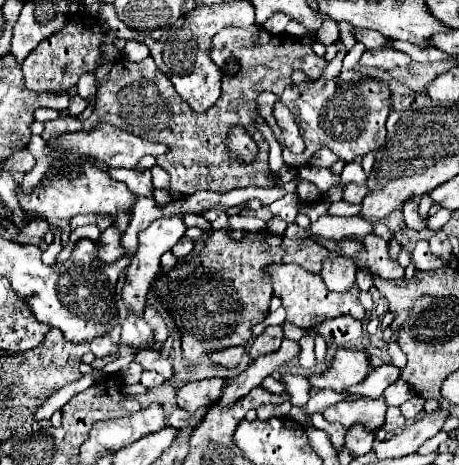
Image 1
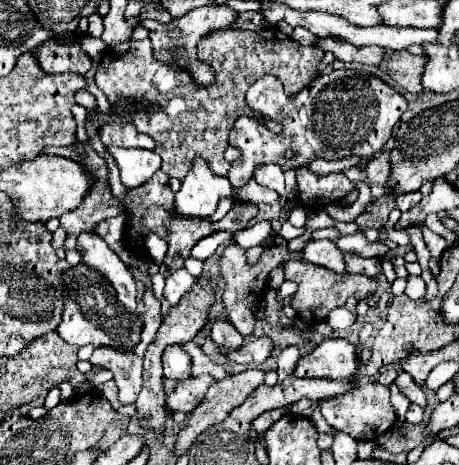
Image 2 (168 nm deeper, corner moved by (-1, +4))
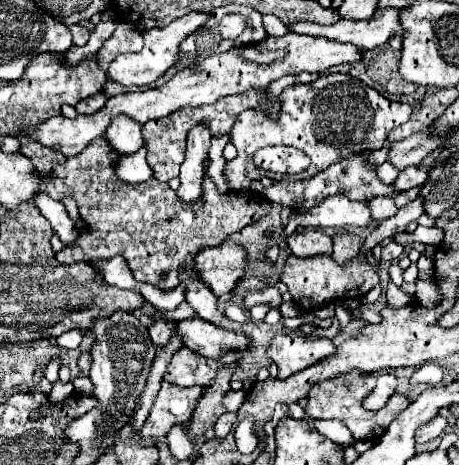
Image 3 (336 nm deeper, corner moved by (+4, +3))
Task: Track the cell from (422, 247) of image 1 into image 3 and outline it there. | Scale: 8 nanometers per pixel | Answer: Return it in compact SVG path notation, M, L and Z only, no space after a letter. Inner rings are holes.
M417 279L416 282L416 301L420 305L426 305L428 309L434 309L440 301L442 301L442 293L440 287L436 283L436 279ZM426 291L426 293L424 293Z

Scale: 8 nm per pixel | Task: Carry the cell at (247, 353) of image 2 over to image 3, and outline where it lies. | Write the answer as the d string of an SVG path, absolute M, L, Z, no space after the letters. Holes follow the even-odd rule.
M200 317L180 321L174 329L188 349L208 359L218 361L222 355L226 355L226 351L238 349L240 353L244 353L250 349L250 339L244 333L226 331L222 327L206 323Z

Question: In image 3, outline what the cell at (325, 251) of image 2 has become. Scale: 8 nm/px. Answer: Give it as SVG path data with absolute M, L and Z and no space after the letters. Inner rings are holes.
M304 231L304 233L292 233L290 237L284 237L284 243L290 245L290 251L296 257L314 257L320 253L328 253L330 255L330 247L332 247L332 239L328 235L324 235L322 231Z

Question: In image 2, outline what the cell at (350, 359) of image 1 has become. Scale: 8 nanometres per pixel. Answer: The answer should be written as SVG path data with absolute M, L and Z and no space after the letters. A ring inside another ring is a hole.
M327 338L311 354L299 358L297 378L345 380L357 370L357 346L345 338Z

